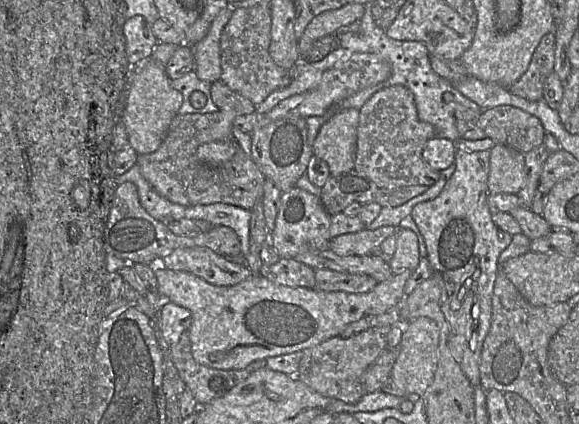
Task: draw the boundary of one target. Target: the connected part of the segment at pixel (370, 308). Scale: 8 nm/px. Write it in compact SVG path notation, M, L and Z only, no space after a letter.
M154 260L149 265L155 272L158 293L165 300L191 312L192 321L187 332L194 360L206 367L227 371L240 370L252 362L269 357L302 351L338 336L352 322L395 311L405 297L404 286L412 273L410 269L403 269L367 292L347 293L288 287L273 283L259 274L252 274L236 285L216 286L194 274L170 270L163 265L162 260Z

